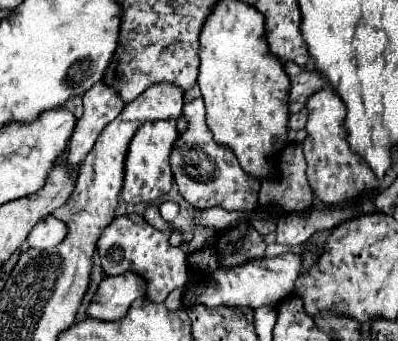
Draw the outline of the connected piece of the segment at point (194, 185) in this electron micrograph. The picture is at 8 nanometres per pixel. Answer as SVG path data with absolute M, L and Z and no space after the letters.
M197 97L191 103L185 103L183 115L187 119L187 129L175 141L175 151L171 153L171 159L169 159L175 183L183 199L199 209L223 207L227 211L243 211L243 213L255 211L261 181L241 169L235 153L229 147L217 145L213 141L211 131L205 123L203 99Z

